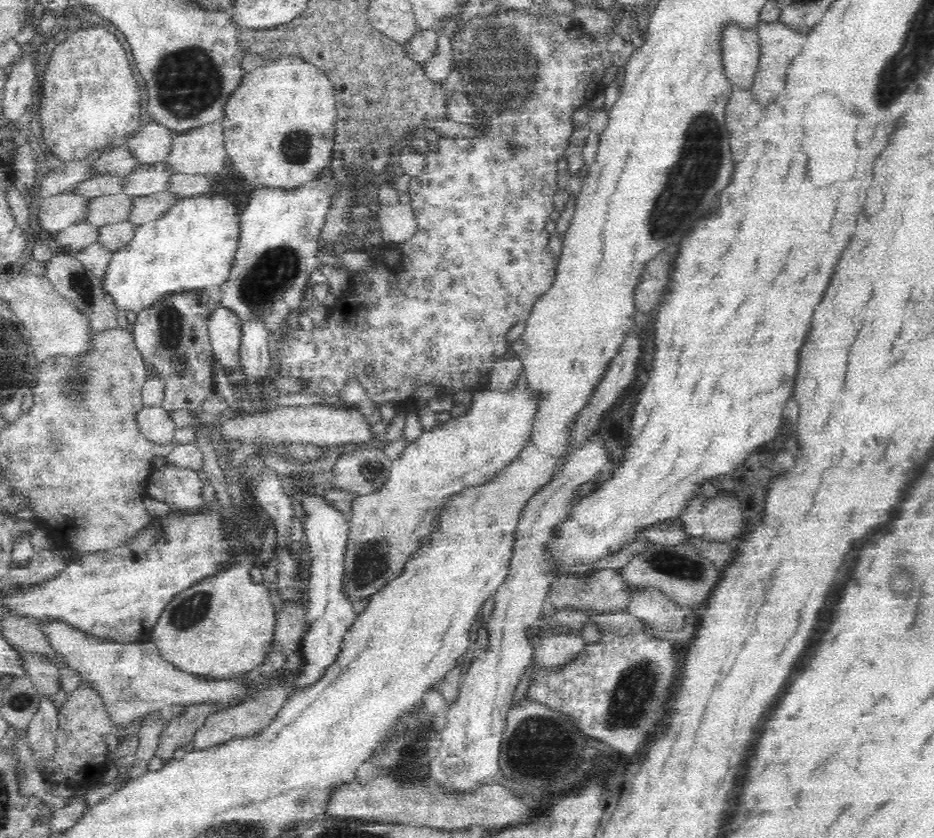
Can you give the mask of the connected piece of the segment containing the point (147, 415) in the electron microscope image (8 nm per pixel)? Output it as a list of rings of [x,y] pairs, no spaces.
[[[142,407],[134,420],[137,428],[149,442],[158,445],[173,444],[177,427],[170,420],[169,412],[164,407]]]

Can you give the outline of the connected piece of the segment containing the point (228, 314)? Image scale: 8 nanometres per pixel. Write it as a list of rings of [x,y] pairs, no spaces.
[[[219,304],[210,312],[206,320],[213,358],[226,371],[234,371],[241,360],[239,355],[240,338],[242,338],[242,321],[233,310]]]

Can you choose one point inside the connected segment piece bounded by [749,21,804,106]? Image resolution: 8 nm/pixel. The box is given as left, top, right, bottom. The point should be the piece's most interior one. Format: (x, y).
(778, 43)

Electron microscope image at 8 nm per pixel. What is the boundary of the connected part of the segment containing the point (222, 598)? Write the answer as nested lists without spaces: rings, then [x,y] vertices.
[[[246,559],[223,572],[206,576],[204,580],[198,580],[190,588],[178,592],[164,606],[150,636],[164,660],[181,671],[214,680],[236,679],[264,662],[272,644],[277,615],[267,586],[254,583],[250,577],[253,565],[253,559]]]

